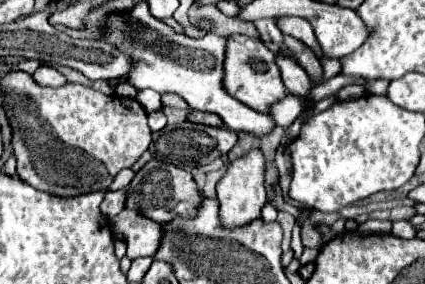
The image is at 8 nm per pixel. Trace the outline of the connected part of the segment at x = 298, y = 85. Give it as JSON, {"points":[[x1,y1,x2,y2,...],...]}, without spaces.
{"points":[[277,55,275,63,281,69,281,77,283,77,285,87,295,95,307,97,307,93,311,89,311,81,309,81,307,71,299,65,299,61,295,57,289,57,289,55]]}

